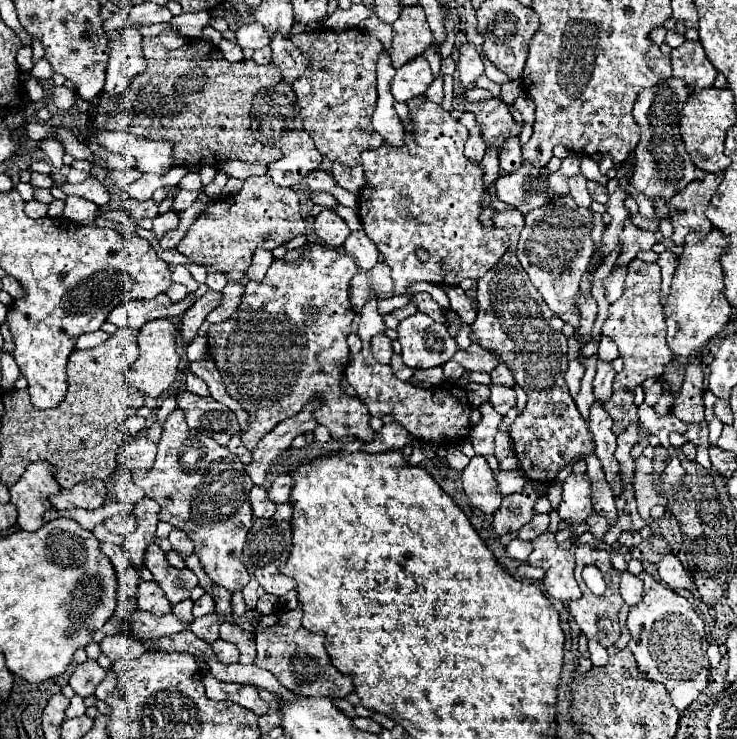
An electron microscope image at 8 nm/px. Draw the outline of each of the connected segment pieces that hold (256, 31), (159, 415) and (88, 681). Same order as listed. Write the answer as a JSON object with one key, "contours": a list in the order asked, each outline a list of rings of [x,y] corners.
{"contours":[[[[246,23],[236,31],[236,39],[240,47],[250,47],[250,49],[262,49],[270,45],[270,35],[266,33],[262,23]]],[[[168,397],[168,399],[164,399],[162,405],[160,405],[158,411],[156,411],[156,419],[158,419],[158,423],[162,425],[162,423],[166,421],[166,417],[168,417],[174,409],[176,409],[176,397]]],[[[86,661],[82,665],[78,665],[70,677],[70,687],[76,691],[76,695],[80,697],[88,697],[94,695],[94,689],[98,687],[98,683],[106,677],[106,671],[96,663],[96,661]]]]}

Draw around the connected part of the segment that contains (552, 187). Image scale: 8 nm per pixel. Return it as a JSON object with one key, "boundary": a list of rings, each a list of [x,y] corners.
{"boundary":[[[568,155],[560,167],[560,171],[550,173],[546,167],[536,167],[536,165],[526,165],[522,163],[522,167],[510,175],[504,175],[496,181],[496,193],[498,199],[516,207],[518,211],[522,211],[524,215],[530,213],[536,207],[542,207],[544,203],[548,203],[548,199],[552,199],[554,195],[566,195],[568,193],[568,179],[572,175],[576,175],[580,171],[580,159],[576,155]]]}

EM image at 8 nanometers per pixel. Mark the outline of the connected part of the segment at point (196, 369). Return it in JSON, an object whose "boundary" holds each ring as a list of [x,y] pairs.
{"boundary":[[[206,355],[204,359],[190,363],[190,371],[192,371],[196,377],[200,377],[200,379],[208,385],[208,391],[210,391],[210,395],[212,395],[216,401],[224,403],[232,413],[236,413],[236,417],[238,417],[238,421],[240,421],[240,427],[246,429],[246,427],[248,427],[248,413],[240,407],[238,401],[234,401],[234,399],[226,393],[226,387],[224,387],[224,383],[222,383],[222,377],[220,377],[220,373],[218,373],[218,369],[216,369],[216,365],[214,365],[214,359],[212,359],[210,355]]]}

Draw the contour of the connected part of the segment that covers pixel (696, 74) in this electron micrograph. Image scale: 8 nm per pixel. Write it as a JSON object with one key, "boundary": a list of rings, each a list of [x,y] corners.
{"boundary":[[[684,41],[680,47],[672,49],[672,69],[674,77],[684,79],[688,85],[694,85],[694,91],[710,87],[718,71],[708,61],[700,41]]]}

